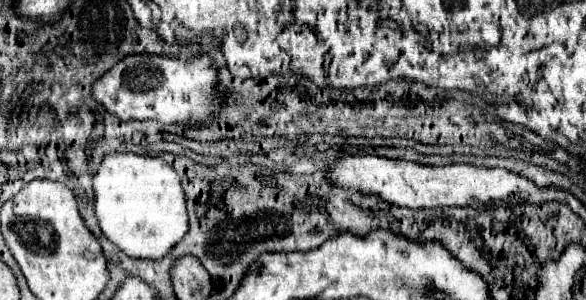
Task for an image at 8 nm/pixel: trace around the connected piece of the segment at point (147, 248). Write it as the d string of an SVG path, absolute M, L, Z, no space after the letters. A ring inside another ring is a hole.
M132 152L126 154L106 154L98 172L94 174L94 214L96 220L104 232L104 236L116 244L122 252L134 258L150 258L158 260L162 258L180 238L184 238L188 230L188 214L184 206L184 192L180 186L178 174L160 158L148 158L148 156L138 156Z

